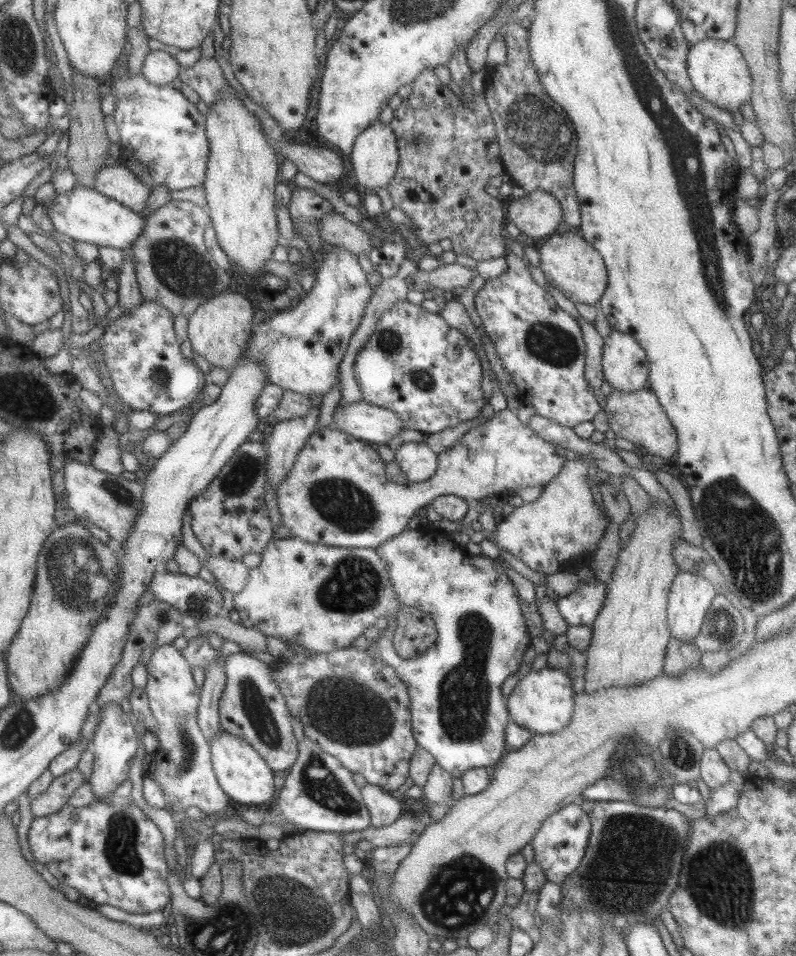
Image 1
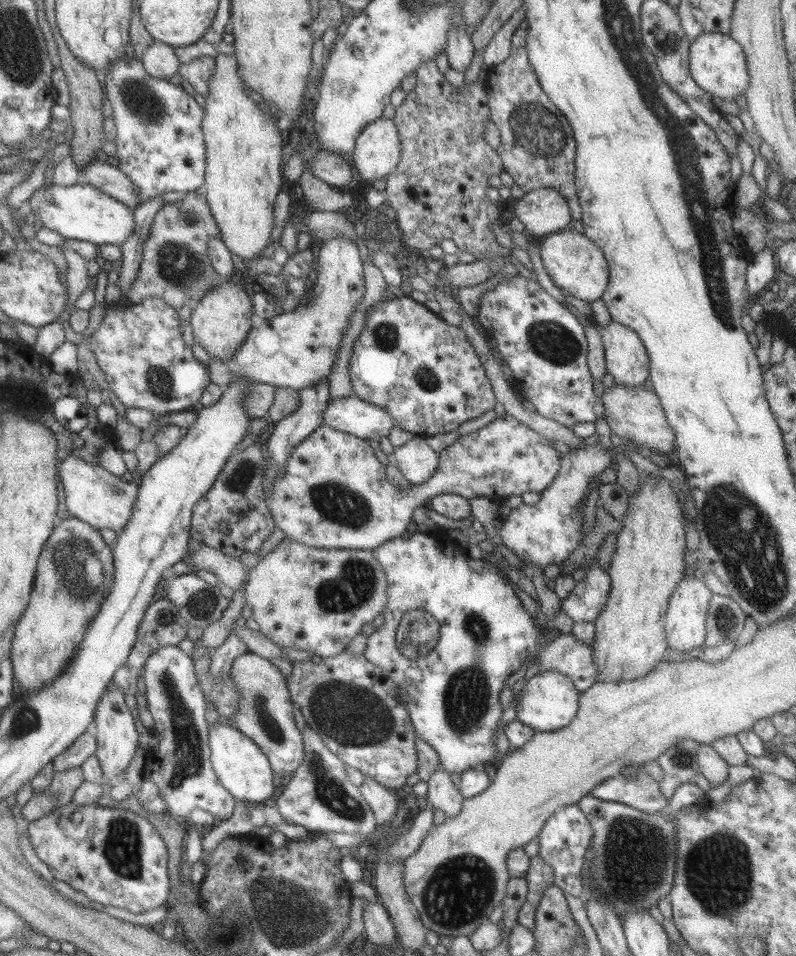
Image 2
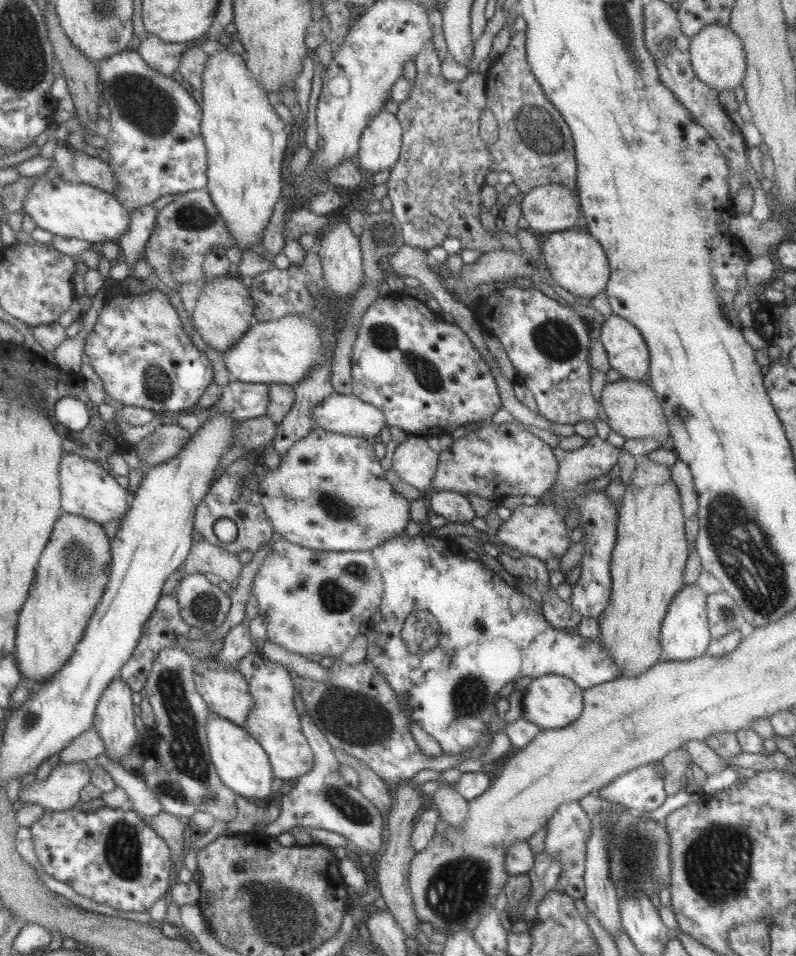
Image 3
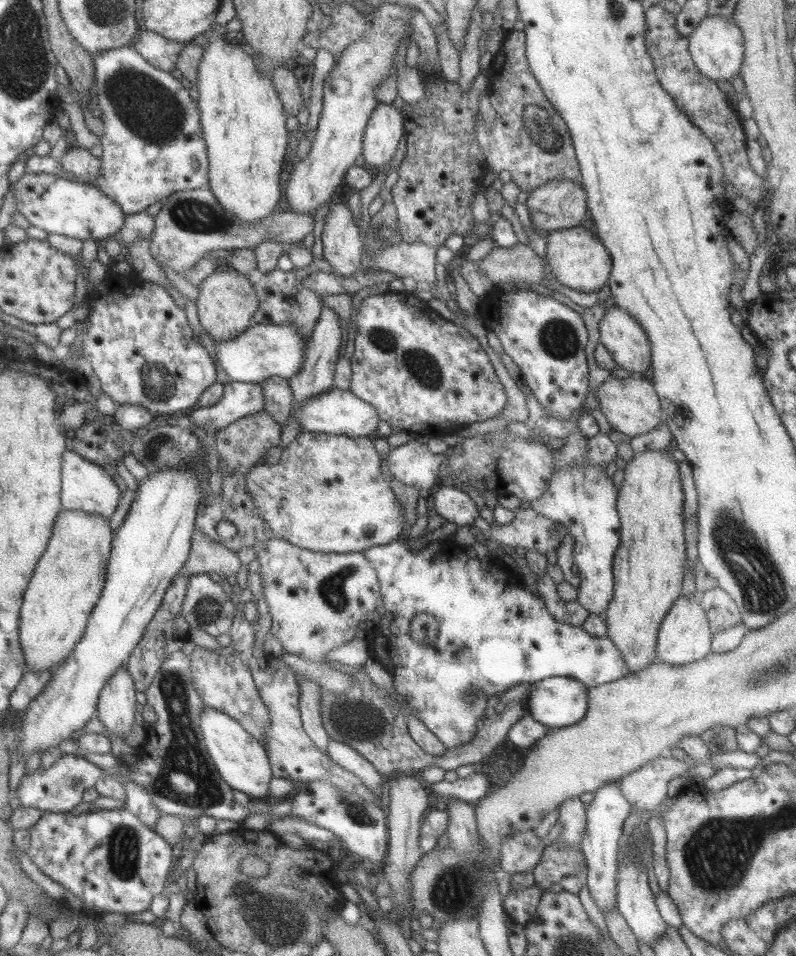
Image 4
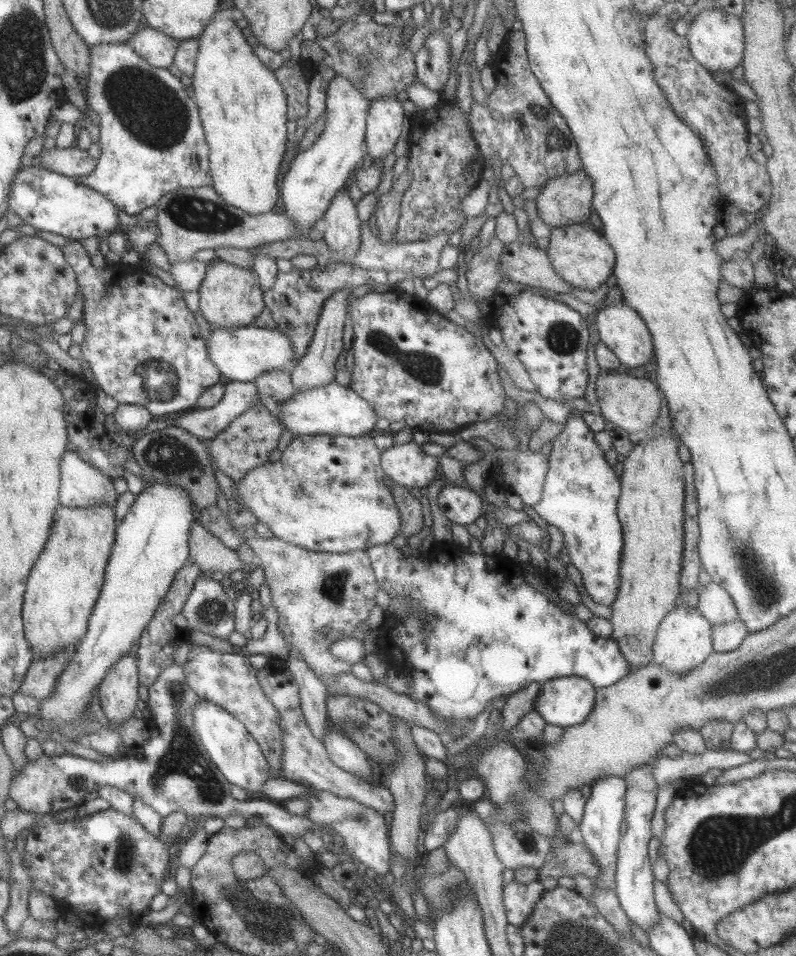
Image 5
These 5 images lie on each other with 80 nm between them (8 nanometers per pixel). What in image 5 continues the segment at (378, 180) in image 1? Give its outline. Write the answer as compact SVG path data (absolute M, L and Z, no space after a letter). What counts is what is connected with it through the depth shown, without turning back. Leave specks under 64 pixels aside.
M384 96L370 101L367 111L364 143L372 160L382 160L393 151L401 134L403 108L395 96Z

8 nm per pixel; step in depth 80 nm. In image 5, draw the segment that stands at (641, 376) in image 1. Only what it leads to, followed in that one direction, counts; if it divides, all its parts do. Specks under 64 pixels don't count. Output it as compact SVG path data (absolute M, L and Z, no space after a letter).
M623 302L611 304L595 314L595 325L599 341L619 359L621 369L637 368L649 362L653 355L653 342L649 330L637 312L629 309Z

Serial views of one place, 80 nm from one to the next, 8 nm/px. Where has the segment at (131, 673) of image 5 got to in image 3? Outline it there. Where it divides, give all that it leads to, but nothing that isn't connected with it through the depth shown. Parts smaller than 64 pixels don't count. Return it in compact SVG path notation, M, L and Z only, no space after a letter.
M117 676L105 687L95 707L92 727L102 738L103 755L113 763L129 754L137 738L131 693Z

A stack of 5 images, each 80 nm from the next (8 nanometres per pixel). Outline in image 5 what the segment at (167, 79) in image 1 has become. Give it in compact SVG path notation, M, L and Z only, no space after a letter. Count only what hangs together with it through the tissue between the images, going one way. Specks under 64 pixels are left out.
M141 25L128 44L150 66L167 69L173 64L178 40L154 28Z

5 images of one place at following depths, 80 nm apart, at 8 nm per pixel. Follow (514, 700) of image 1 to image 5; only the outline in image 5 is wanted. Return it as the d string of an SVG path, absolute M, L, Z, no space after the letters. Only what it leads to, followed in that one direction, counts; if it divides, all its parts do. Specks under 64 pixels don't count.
M577 676L547 679L540 683L534 709L546 724L563 728L578 725L593 706L594 690L587 679Z

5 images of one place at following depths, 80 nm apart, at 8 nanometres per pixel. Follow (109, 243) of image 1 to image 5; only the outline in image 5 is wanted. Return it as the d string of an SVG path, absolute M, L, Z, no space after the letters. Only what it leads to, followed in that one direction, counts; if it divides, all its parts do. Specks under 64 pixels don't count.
M25 167L14 174L10 184L8 208L22 222L38 231L60 234L72 240L99 237L118 229L120 210L105 195L81 184L76 177L66 177L45 167Z

